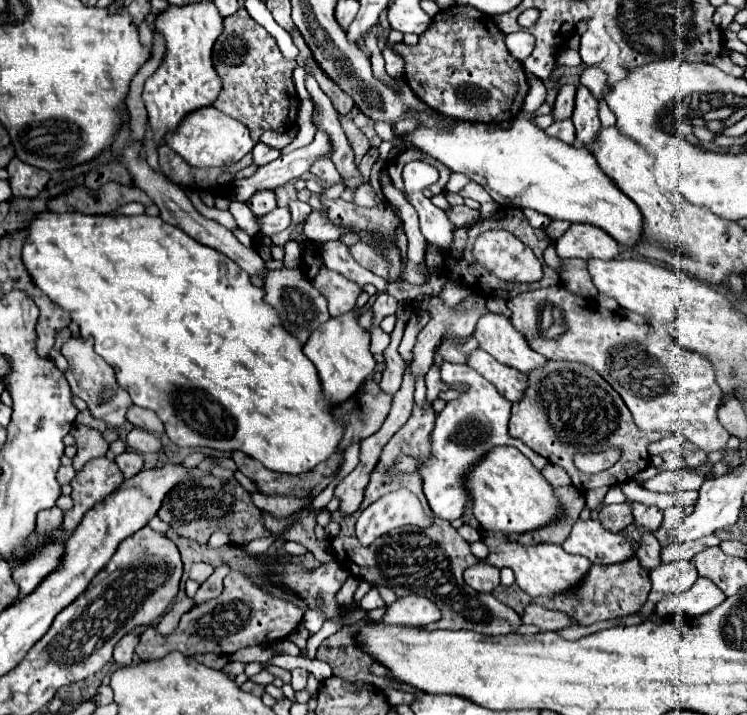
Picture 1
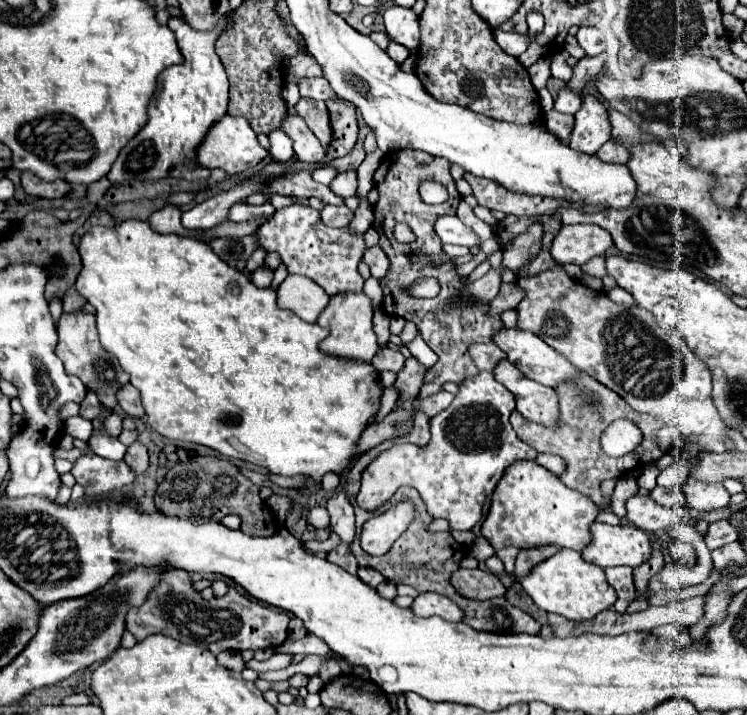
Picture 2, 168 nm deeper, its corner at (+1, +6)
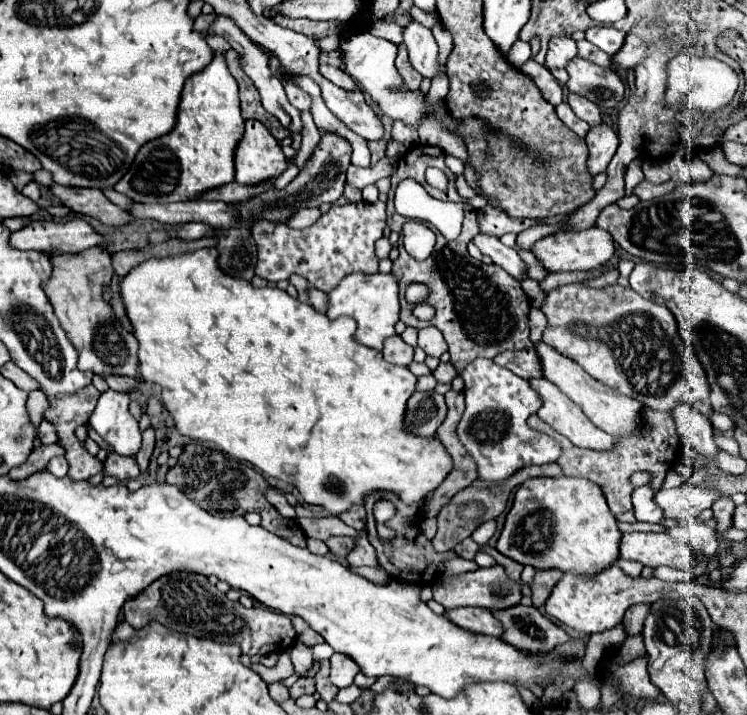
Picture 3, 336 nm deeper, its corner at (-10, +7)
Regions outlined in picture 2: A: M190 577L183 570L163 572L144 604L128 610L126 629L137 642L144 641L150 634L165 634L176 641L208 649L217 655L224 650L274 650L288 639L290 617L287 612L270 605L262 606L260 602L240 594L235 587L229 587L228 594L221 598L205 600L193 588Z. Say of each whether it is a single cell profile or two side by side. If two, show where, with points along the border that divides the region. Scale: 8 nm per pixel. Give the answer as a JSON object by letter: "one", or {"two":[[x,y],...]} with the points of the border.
{"A":"one"}

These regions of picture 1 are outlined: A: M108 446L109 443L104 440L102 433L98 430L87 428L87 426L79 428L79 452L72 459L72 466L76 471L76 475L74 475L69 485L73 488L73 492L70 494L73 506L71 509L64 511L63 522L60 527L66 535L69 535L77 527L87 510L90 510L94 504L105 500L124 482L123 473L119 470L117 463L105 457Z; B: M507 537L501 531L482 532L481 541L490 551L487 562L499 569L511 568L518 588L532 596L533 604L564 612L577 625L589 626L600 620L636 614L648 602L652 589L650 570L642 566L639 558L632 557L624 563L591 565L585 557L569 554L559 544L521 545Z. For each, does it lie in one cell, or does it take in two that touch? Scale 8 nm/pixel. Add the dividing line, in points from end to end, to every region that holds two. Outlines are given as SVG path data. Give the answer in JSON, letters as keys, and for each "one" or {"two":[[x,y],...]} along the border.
{"A":{"two":[[104,457],[91,459],[76,472]]},"B":{"two":[[591,565],[581,581],[567,590],[551,595],[532,597]]}}

